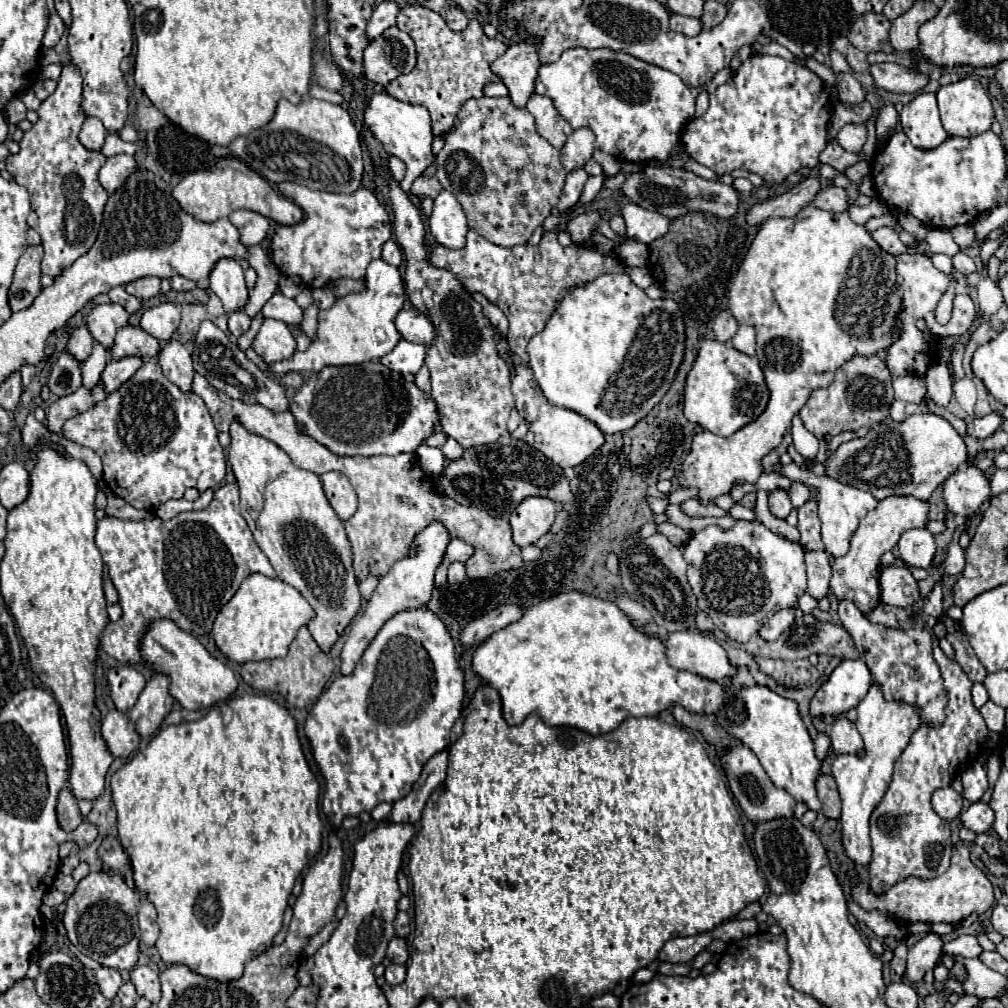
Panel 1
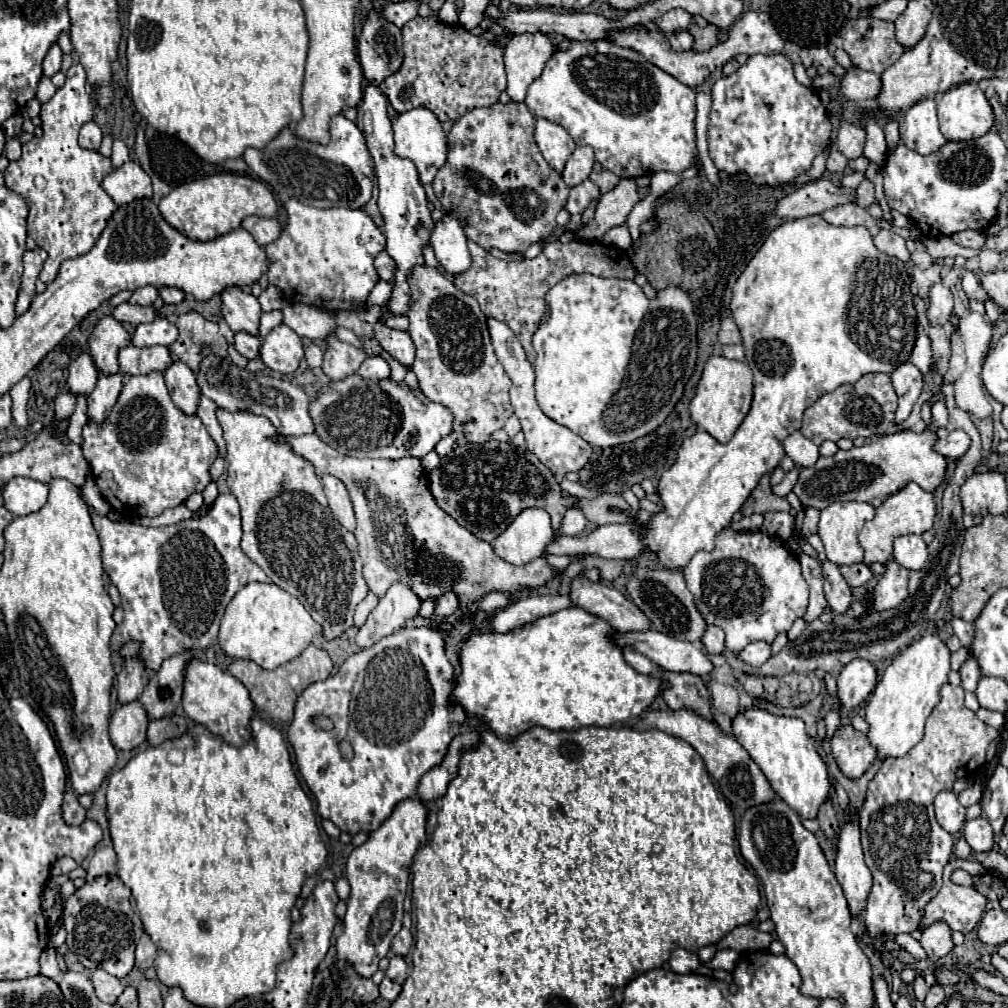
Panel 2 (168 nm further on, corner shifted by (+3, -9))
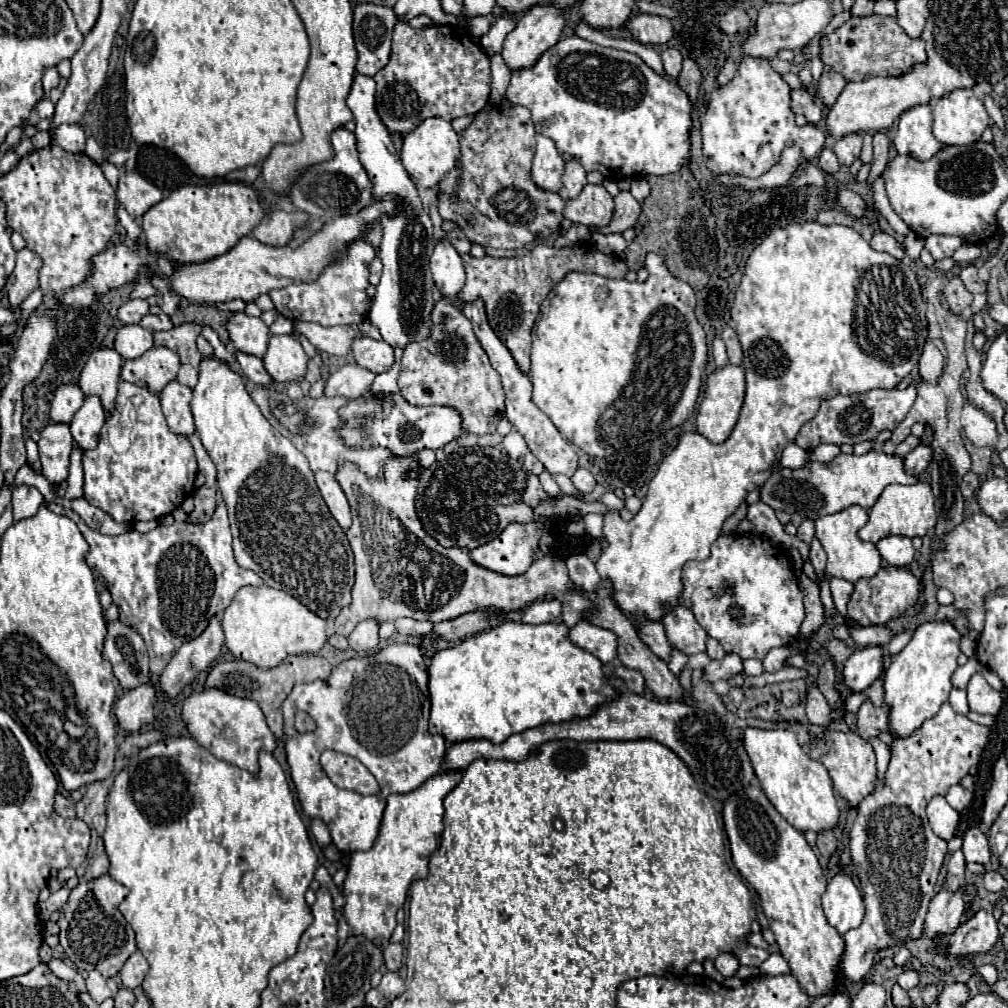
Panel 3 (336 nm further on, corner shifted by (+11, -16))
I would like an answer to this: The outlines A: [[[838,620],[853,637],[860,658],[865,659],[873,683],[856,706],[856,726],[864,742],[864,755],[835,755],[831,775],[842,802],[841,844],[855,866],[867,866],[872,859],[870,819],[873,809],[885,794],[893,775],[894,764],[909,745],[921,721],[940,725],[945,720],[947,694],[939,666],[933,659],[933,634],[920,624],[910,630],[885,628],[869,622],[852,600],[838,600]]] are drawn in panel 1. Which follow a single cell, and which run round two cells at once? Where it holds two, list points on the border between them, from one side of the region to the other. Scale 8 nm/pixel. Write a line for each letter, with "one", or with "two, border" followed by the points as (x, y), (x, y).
A: two, border (873, 683), (875, 682), (880, 685), (885, 698), (913, 703), (919, 709), (921, 720)

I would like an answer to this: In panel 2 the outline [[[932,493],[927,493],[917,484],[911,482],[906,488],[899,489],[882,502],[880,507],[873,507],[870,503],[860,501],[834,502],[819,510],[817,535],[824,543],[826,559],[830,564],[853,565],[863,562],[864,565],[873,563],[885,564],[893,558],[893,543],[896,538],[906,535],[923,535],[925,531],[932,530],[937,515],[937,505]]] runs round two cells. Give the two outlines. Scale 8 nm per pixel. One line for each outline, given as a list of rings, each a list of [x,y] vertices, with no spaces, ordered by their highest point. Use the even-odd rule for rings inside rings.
[[[914,482],[885,499],[880,507],[875,508],[874,518],[866,522],[858,534],[859,544],[864,553],[864,565],[885,564],[891,560],[896,538],[906,535],[922,536],[925,531],[932,530],[937,515],[935,503],[932,493],[927,493]]]
[[[860,501],[834,502],[819,510],[819,522],[817,525],[817,535],[824,543],[826,559],[830,564],[853,565],[863,562],[864,553],[860,547],[858,534],[863,525],[874,518],[875,507],[870,503]]]

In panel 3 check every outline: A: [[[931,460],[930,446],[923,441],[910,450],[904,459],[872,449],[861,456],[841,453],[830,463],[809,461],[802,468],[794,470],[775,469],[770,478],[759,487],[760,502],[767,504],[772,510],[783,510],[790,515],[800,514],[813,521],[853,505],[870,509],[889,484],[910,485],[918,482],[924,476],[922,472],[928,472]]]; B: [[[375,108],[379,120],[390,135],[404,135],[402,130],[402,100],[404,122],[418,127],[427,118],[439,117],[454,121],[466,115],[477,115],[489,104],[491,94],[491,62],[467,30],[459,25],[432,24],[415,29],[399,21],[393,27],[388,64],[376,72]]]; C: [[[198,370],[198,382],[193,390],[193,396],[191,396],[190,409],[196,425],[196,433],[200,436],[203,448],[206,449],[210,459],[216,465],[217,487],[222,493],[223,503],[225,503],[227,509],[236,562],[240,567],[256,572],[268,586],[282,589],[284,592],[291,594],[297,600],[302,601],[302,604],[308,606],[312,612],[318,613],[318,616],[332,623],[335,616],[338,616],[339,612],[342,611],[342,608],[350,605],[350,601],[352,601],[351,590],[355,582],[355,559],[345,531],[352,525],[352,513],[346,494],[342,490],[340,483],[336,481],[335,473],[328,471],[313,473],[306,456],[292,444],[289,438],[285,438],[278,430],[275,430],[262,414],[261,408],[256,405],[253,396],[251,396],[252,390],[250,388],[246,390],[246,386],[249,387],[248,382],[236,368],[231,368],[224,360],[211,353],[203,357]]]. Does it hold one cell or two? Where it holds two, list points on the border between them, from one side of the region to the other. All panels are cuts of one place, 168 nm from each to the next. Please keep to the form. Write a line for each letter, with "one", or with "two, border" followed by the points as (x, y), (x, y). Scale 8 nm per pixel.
A: two, border (903, 459), (903, 469), (907, 473), (919, 477)
B: one
C: two, border (315, 473), (314, 481), (319, 493), (331, 515), (344, 530)

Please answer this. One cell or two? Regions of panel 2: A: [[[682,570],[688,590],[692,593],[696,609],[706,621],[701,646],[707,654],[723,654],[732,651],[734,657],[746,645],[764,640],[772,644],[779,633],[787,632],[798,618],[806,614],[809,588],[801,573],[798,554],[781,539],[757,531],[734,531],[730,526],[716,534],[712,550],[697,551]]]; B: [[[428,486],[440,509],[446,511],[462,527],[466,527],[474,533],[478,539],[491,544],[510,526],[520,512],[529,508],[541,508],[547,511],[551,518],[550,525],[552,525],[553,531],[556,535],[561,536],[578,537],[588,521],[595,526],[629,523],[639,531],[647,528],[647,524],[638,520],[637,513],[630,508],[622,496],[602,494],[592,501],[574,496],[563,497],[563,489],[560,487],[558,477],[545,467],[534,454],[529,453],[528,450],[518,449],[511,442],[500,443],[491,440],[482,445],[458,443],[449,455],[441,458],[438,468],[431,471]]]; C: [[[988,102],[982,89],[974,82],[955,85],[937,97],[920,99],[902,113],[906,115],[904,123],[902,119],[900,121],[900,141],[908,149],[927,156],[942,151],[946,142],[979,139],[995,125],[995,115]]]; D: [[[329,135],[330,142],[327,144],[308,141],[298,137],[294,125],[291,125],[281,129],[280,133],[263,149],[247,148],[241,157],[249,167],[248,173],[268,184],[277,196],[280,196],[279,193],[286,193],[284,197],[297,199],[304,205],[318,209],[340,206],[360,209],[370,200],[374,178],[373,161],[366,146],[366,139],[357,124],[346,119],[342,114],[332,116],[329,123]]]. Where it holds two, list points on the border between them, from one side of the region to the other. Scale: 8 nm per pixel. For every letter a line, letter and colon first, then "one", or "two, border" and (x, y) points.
A: two, border (707, 626), (717, 626), (724, 633), (724, 649), (726, 651)
B: two, border (588, 520), (576, 507), (570, 507), (563, 514), (557, 530), (558, 534)
C: two, border (936, 97), (934, 101), (936, 104), (938, 130), (946, 141)
D: one

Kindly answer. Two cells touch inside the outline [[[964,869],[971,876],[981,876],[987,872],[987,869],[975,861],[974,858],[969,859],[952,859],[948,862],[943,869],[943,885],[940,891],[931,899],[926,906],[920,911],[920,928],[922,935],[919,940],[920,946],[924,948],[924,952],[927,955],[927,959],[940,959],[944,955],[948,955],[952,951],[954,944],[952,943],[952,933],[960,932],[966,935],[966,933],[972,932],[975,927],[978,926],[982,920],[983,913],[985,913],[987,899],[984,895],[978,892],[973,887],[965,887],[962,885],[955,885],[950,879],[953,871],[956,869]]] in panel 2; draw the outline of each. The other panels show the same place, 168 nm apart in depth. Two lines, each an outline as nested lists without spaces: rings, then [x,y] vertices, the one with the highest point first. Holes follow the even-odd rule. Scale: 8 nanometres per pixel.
[[[974,858],[969,859],[952,859],[948,862],[945,868],[943,869],[943,885],[940,888],[940,891],[931,899],[926,906],[920,911],[920,928],[921,930],[926,929],[930,925],[935,925],[941,922],[942,924],[948,925],[948,928],[954,931],[958,931],[966,935],[966,933],[972,932],[975,927],[978,926],[982,920],[983,913],[985,913],[987,899],[984,895],[978,892],[973,887],[965,887],[962,885],[955,885],[950,879],[950,876],[953,874],[953,871],[956,869],[964,869],[971,876],[981,876],[987,872],[987,869],[980,864],[980,862],[975,861]]]
[[[941,922],[930,925],[922,930],[919,942],[920,946],[924,948],[927,959],[937,960],[952,951],[954,947],[951,939],[952,933],[948,925],[942,924]]]

